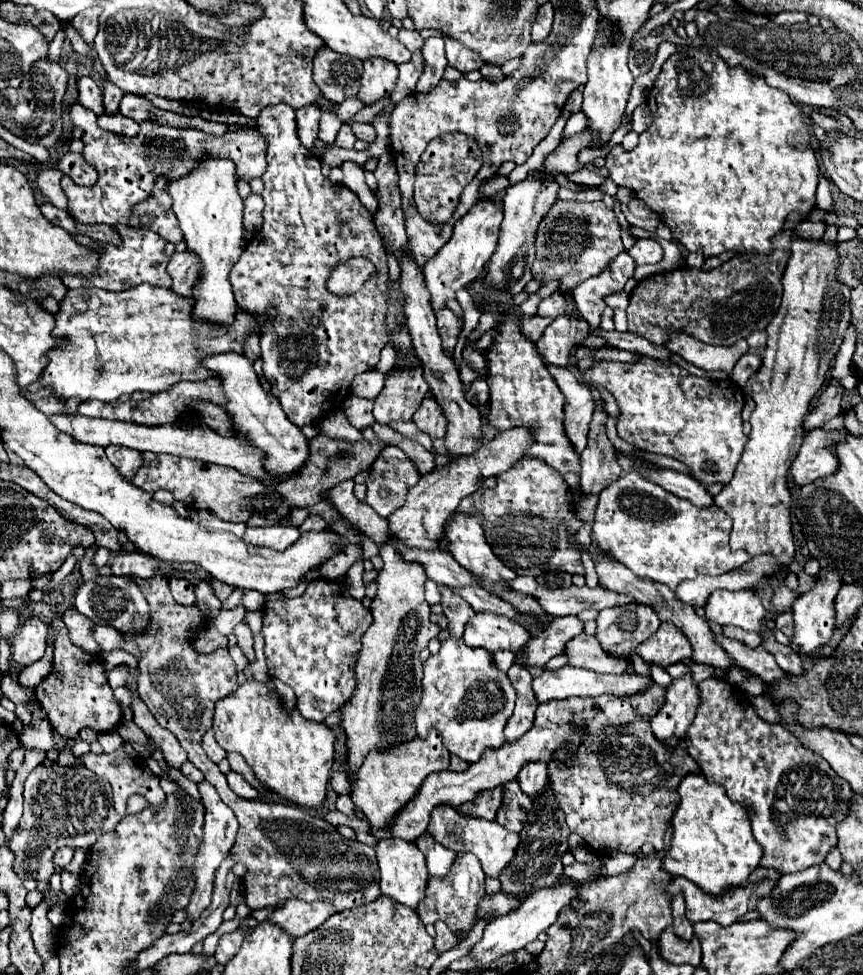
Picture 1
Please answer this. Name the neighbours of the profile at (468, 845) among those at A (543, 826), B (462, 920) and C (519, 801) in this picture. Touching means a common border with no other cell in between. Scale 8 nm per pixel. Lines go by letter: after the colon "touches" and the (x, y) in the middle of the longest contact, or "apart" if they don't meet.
A: touches (513, 854)
B: touches (477, 859)
C: touches (504, 827)

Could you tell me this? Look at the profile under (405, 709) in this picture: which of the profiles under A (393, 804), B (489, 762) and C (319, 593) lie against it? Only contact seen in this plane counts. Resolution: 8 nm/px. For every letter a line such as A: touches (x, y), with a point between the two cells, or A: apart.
A: touches (380, 749)
B: apart
C: touches (357, 658)

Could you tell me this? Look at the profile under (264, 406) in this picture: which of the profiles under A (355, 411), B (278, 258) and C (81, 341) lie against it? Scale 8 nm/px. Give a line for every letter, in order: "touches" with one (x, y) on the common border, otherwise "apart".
A: apart
B: touches (284, 411)
C: touches (217, 353)

